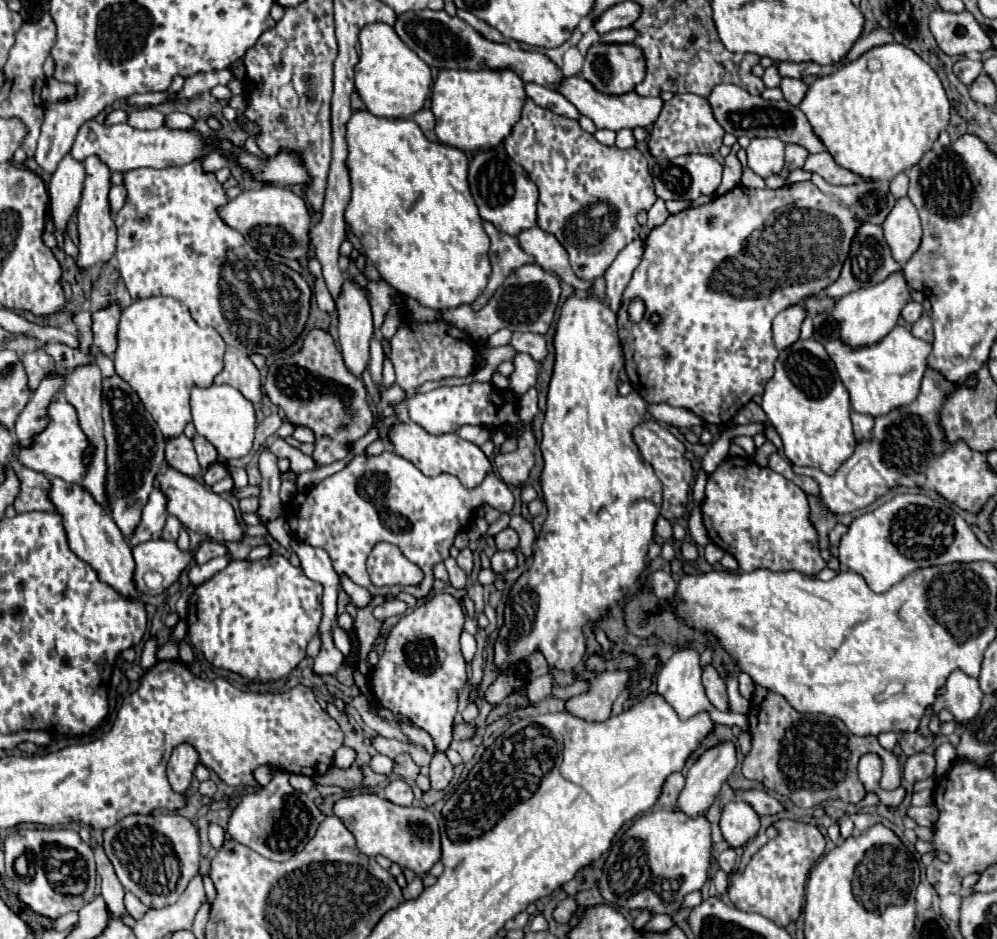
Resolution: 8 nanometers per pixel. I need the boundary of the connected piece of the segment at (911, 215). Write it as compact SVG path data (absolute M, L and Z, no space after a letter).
M900 198L882 224L884 238L892 250L892 258L900 264L908 262L922 240L920 218L910 198Z

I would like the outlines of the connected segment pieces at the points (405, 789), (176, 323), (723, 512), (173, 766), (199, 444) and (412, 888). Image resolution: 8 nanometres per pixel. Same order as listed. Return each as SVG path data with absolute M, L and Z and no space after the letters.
M392 780L386 790L384 790L384 798L398 804L398 806L410 806L412 804L412 790L404 780Z
M154 296L146 300L136 300L122 312L118 326L118 348L114 352L114 366L116 366L116 374L122 380L126 380L132 386L132 390L140 396L144 408L148 408L148 412L156 420L164 440L172 440L180 436L186 424L192 420L190 390L194 386L208 388L212 384L214 376L222 370L224 352L226 352L226 344L222 336L214 328L204 328L204 326L200 328L192 320L188 308L182 302L166 296Z
M728 456L708 476L702 514L710 542L736 556L744 572L768 568L770 572L796 570L810 576L826 566L818 552L818 534L808 520L806 494L766 466Z
M180 744L174 748L172 758L168 762L168 782L176 794L186 794L196 764L198 764L198 754L190 744Z
M194 436L194 448L196 448L196 454L198 454L198 462L200 462L200 466L206 470L206 468L210 468L212 464L216 464L216 460L218 460L218 452L216 452L216 448L212 448L212 444L206 440L206 438L202 438L202 436Z
M414 878L406 888L404 888L404 900L414 900L422 892L422 878Z

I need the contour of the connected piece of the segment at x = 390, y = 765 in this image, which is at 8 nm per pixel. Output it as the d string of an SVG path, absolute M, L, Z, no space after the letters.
M378 754L378 756L372 758L370 768L372 768L374 772L378 772L378 774L392 774L392 772L394 772L394 764L396 764L396 762L394 762L392 758Z

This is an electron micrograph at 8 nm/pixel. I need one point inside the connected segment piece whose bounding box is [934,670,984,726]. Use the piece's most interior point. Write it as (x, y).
(962, 696)

